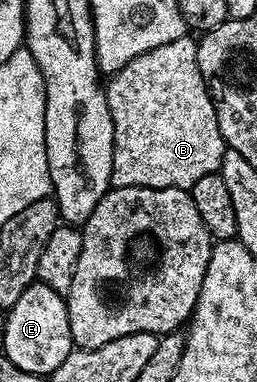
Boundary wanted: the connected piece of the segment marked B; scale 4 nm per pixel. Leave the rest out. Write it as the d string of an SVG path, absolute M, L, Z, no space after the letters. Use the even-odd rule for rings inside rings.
M184 35L181 39L173 39L173 43L165 43L161 47L153 47L153 51L145 51L145 55L137 55L121 71L117 71L106 82L107 102L109 111L113 115L113 127L115 128L115 142L113 143L113 171L111 172L111 184L114 188L121 187L149 187L150 189L186 189L190 190L197 179L201 179L210 173L218 173L223 158L225 142L221 135L221 127L217 123L217 111L207 90L205 79L201 75L201 67L197 67L197 41L191 35Z

